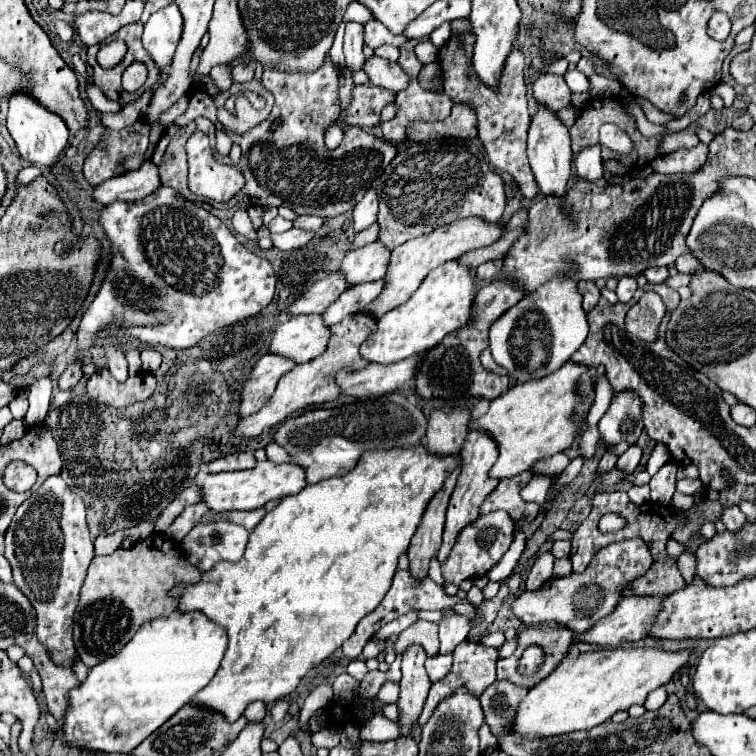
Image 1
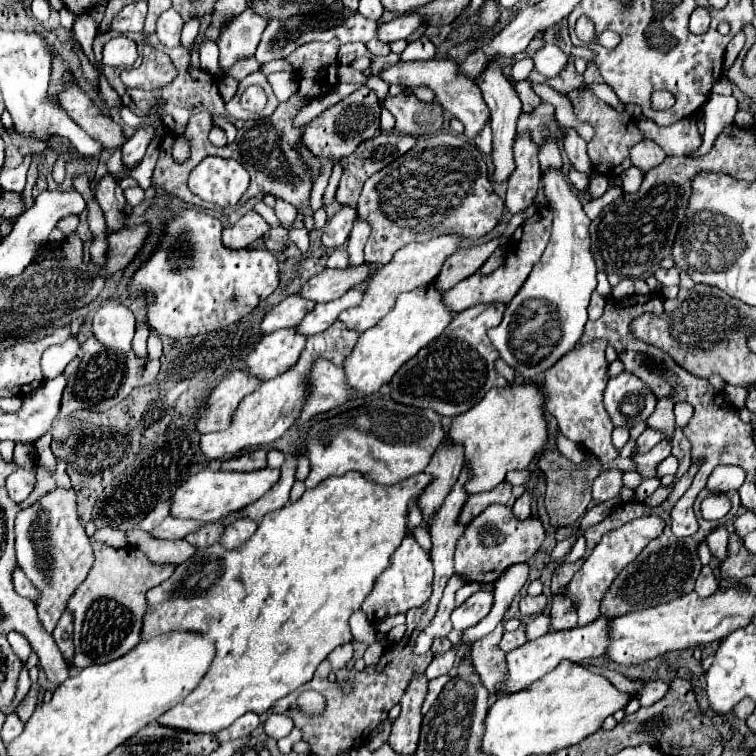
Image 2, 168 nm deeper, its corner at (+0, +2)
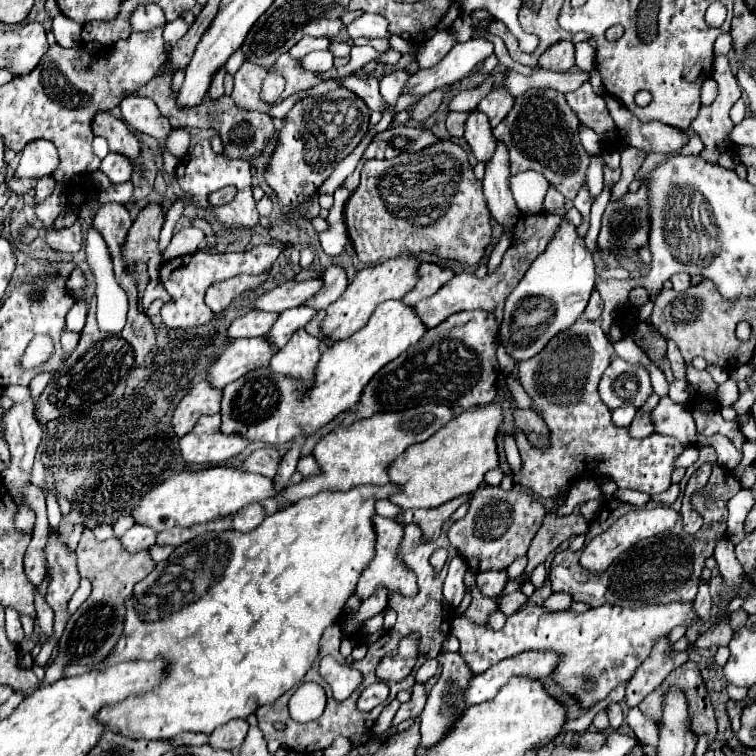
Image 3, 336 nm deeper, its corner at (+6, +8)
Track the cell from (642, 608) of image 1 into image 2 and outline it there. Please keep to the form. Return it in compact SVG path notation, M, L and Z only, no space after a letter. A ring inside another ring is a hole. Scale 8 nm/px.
M600 615L590 625L572 627L572 629L564 629L564 631L552 631L536 641L528 641L526 645L522 645L522 649L514 649L514 653L506 655L506 669L508 671L506 671L506 679L502 683L502 689L498 689L494 695L502 697L502 695L518 693L518 691L526 689L532 681L550 673L562 661L584 663L592 657L604 655L604 651L606 651L606 623L608 623L608 619L604 615Z

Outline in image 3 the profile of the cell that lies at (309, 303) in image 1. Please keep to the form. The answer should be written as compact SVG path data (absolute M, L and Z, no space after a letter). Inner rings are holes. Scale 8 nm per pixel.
M248 311L246 315L232 321L228 327L228 337L262 337L272 329L272 323L276 323L278 315L272 315L272 311Z

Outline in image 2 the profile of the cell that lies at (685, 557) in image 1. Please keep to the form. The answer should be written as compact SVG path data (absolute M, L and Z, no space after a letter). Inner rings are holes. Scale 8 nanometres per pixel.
M710 567L702 569L702 573L696 579L696 593L704 599L704 597L710 597L716 591L718 591L718 580L712 573L712 569Z

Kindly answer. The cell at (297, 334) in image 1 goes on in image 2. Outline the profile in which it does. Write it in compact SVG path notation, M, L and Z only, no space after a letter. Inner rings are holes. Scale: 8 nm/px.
M280 329L278 333L270 333L262 337L252 353L248 353L246 371L260 381L274 379L298 363L304 343L306 339L296 333L296 329Z

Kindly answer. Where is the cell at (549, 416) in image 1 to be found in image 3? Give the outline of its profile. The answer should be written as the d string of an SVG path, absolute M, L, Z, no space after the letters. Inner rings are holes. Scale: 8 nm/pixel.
M492 401L454 415L438 435L432 435L432 439L424 443L410 445L388 469L392 483L400 485L400 491L394 493L390 501L402 509L430 509L464 493L474 493L484 481L484 475L498 467L496 435L502 423L502 403Z

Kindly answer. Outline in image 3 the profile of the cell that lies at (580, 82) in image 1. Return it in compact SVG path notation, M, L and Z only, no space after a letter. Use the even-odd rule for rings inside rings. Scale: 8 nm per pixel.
M524 33L524 35L518 39L518 45L520 45L520 51L522 51L522 53L532 53L532 51L536 51L536 47L538 47L538 39L536 39L536 35L532 35L532 33Z

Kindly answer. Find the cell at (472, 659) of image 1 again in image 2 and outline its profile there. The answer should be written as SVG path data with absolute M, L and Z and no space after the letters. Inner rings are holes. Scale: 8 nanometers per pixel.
M442 675L442 677L436 677L436 679L432 679L430 683L428 683L428 693L426 693L426 701L422 703L422 713L426 713L428 709L430 709L430 705L436 701L436 697L440 695L440 691L442 691L442 687L446 685L450 681L450 677L448 675Z

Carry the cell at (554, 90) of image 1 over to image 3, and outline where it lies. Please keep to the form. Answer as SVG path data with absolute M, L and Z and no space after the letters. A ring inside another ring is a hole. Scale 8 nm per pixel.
M498 89L498 91L488 93L488 95L480 101L478 109L484 111L484 113L488 115L488 119L490 119L490 125L496 127L496 125L508 115L508 111L512 109L512 103L514 103L514 101L516 101L516 99L514 99L514 95L510 95L508 89Z

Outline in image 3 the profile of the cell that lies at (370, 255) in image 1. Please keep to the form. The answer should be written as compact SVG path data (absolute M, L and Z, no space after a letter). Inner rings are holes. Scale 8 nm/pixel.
M310 279L310 281L304 281L304 283L300 283L300 281L286 281L282 285L274 287L272 291L260 295L256 299L256 303L254 303L254 309L282 313L284 309L298 307L298 305L306 303L322 287L324 287L322 279Z

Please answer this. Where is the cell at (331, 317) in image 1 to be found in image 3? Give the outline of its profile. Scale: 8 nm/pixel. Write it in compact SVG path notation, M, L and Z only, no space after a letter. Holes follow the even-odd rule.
M306 305L300 307L292 307L292 311L282 311L278 321L274 323L274 327L268 333L268 341L272 341L276 347L284 347L288 343L288 339L302 327L306 327L306 323L312 319L312 315L316 315L318 311Z

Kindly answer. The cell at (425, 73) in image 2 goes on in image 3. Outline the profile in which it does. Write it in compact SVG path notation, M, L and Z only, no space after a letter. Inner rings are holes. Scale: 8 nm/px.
M468 111L468 119L464 125L464 139L468 141L474 157L478 161L488 161L494 153L496 139L492 135L492 127L488 123L488 117L482 111Z

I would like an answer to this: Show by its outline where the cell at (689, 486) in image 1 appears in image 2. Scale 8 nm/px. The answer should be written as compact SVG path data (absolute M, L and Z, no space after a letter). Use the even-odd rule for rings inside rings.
M728 467L728 469L714 469L714 473L708 479L708 489L710 491L732 491L732 489L740 489L742 483L746 479L746 473L738 467Z

